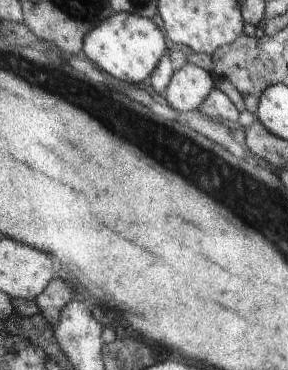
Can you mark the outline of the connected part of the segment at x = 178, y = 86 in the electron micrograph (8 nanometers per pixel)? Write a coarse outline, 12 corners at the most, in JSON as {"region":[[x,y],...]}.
{"region":[[188,62],[172,75],[165,99],[198,110],[215,88],[211,72]]}

